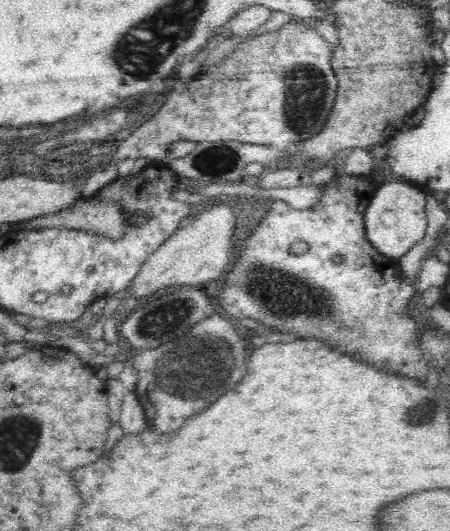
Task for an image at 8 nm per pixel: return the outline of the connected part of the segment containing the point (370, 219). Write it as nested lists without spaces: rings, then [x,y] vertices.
[[[390,177],[375,190],[375,195],[365,210],[364,224],[366,238],[371,242],[371,245],[385,257],[401,259],[403,255],[405,255],[417,241],[423,239],[425,235],[425,230],[427,229],[427,210],[424,208],[424,205],[427,203],[427,194],[421,189],[418,189],[405,180]]]

